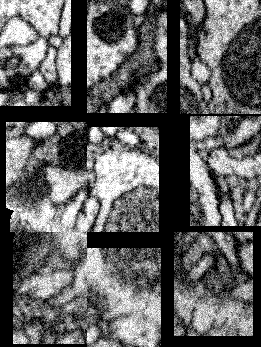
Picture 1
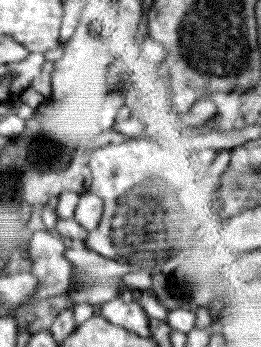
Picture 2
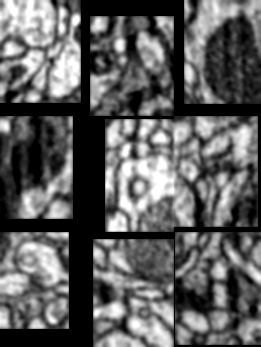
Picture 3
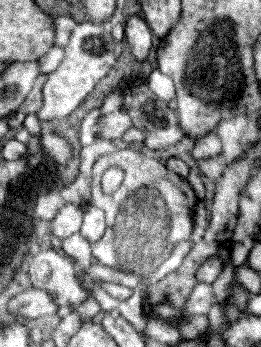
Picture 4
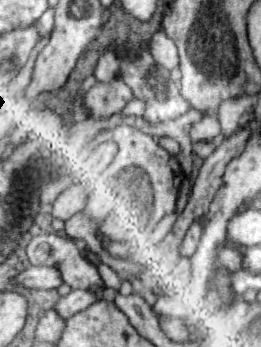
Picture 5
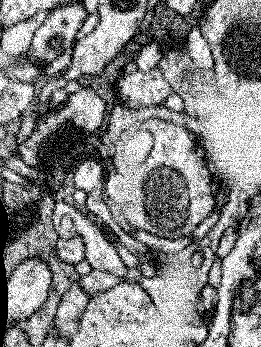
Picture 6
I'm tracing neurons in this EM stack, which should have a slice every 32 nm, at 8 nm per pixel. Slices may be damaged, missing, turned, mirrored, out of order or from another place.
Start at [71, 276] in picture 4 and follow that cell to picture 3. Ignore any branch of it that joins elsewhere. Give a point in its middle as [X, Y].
[39, 260]

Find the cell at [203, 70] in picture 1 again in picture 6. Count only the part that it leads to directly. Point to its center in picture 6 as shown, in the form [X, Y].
[198, 49]

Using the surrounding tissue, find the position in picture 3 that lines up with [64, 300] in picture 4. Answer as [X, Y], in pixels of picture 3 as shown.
[56, 281]

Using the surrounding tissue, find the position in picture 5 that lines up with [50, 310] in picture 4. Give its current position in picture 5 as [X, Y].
[50, 286]

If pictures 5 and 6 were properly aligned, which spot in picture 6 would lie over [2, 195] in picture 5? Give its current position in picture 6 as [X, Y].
[26, 164]

